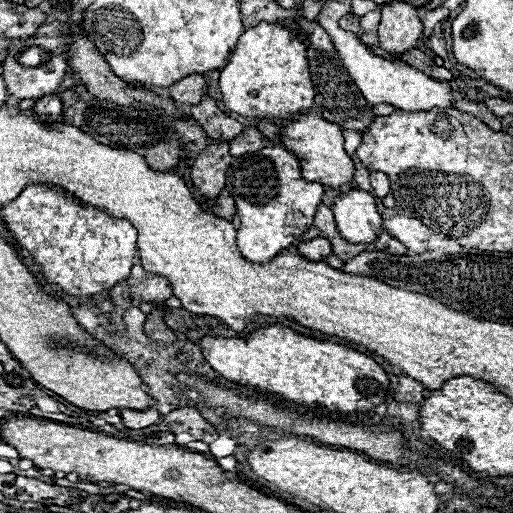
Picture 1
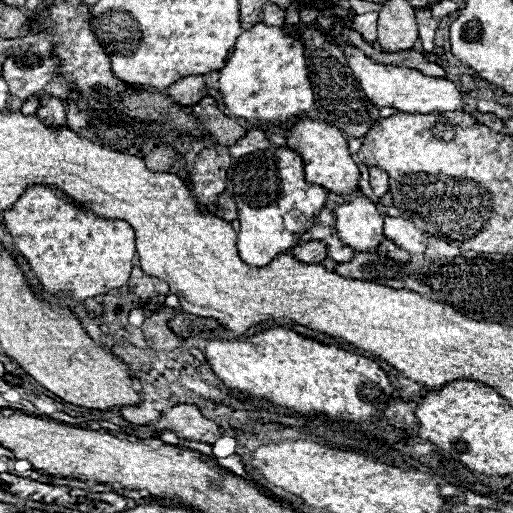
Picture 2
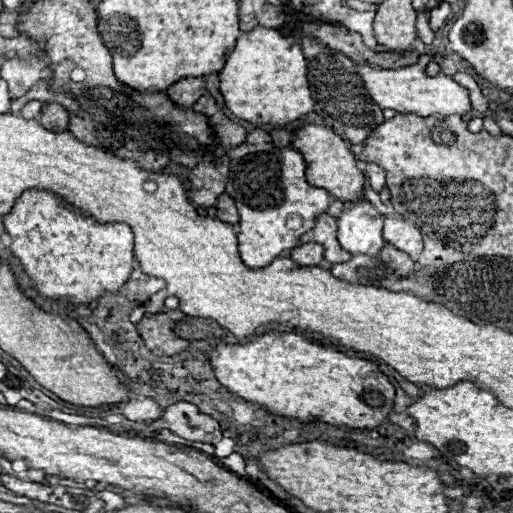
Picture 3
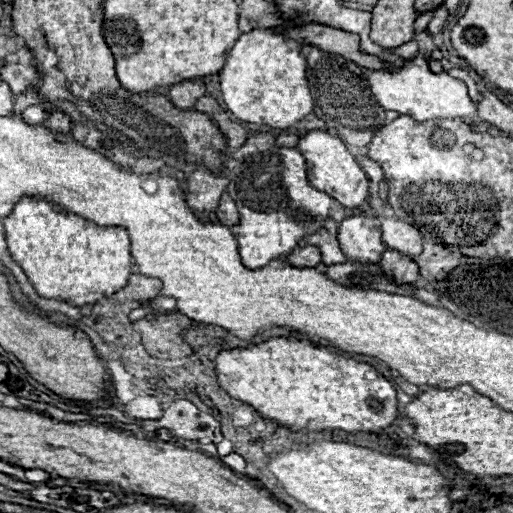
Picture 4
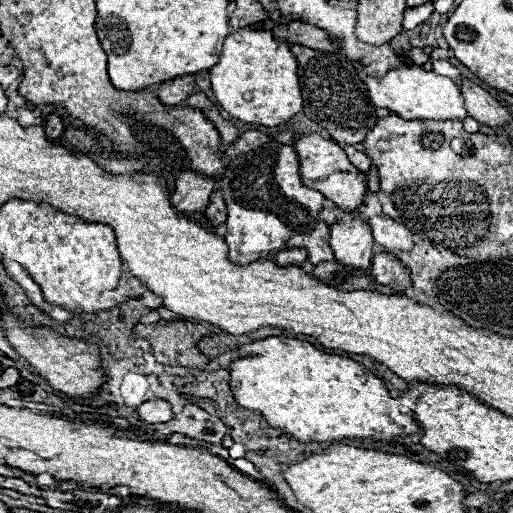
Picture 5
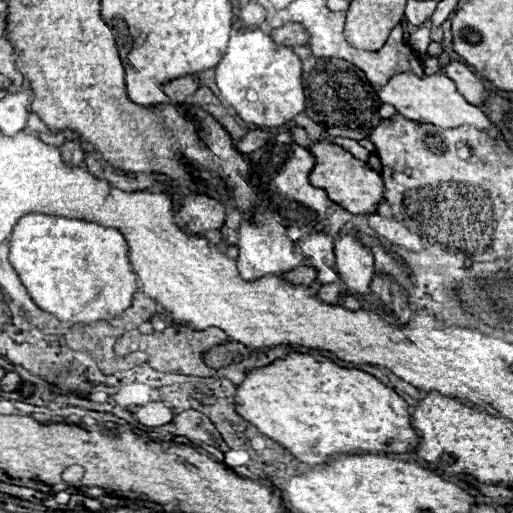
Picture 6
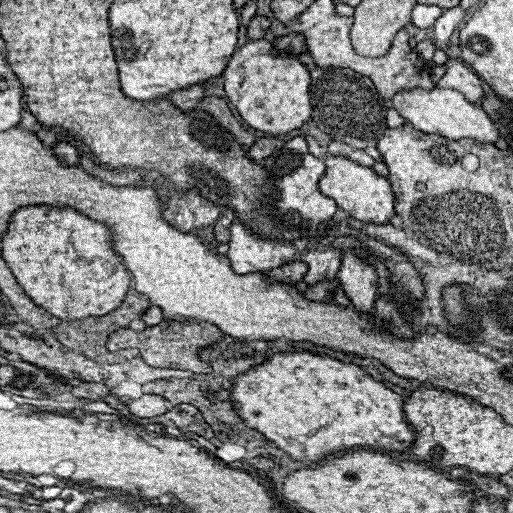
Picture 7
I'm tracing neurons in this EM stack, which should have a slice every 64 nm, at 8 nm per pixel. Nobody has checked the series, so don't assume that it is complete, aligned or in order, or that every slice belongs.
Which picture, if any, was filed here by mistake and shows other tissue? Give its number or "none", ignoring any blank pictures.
none

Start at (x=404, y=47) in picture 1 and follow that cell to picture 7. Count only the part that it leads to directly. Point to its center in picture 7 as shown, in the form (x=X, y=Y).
(x=387, y=7)

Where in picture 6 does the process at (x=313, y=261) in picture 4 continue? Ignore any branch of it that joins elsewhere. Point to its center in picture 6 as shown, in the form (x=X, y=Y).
(x=304, y=275)

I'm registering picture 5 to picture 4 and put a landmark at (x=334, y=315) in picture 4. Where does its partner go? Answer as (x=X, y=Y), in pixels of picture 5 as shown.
(x=324, y=311)

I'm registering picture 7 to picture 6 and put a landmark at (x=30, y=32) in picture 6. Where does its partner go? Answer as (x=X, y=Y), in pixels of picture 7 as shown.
(x=23, y=25)

